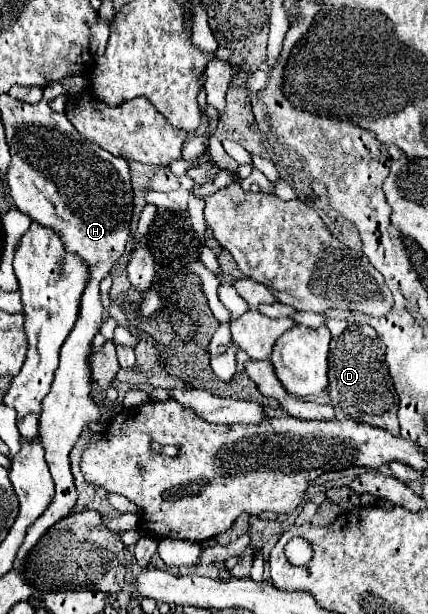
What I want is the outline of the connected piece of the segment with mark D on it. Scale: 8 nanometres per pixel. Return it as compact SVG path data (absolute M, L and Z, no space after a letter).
M350 325L342 335L332 337L328 353L328 395L348 417L388 429L396 437L400 435L396 419L398 395L384 361L384 345L370 325Z

